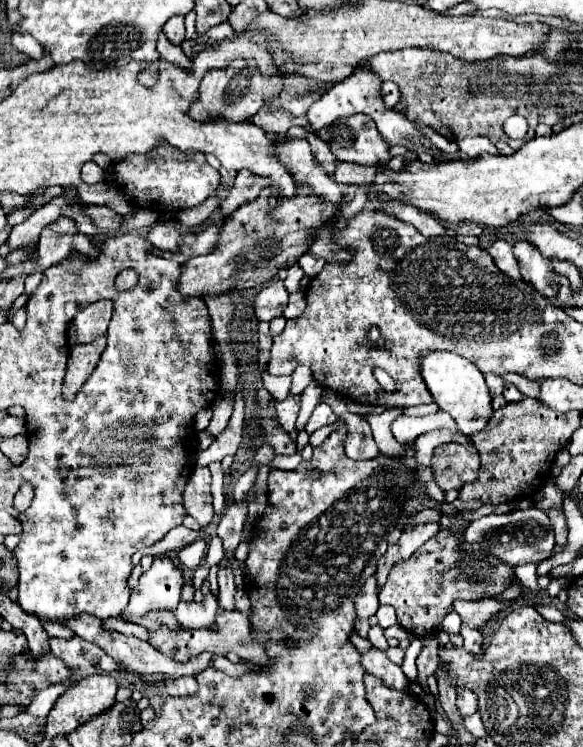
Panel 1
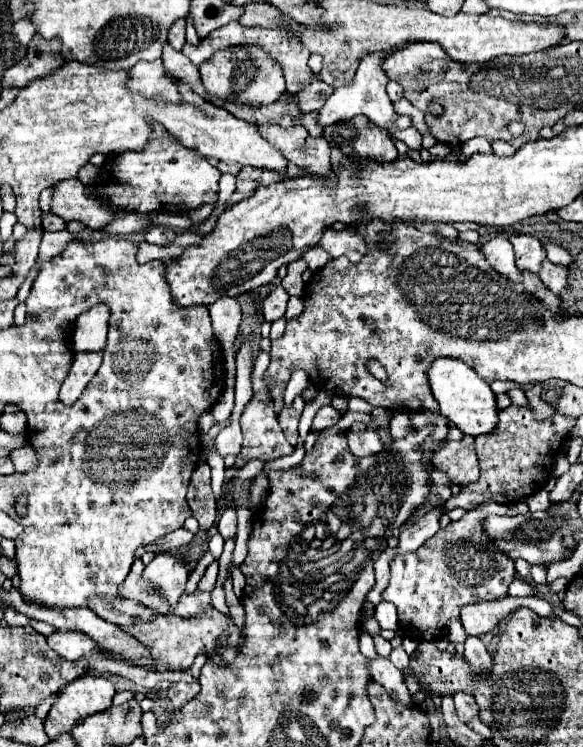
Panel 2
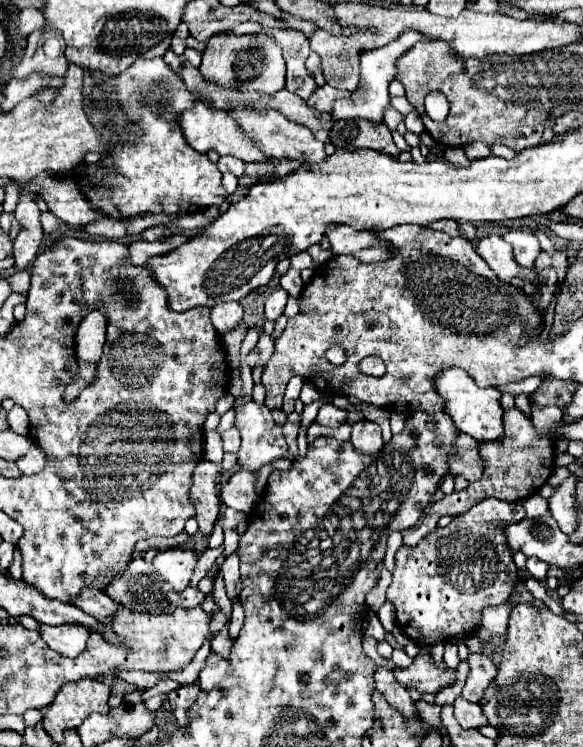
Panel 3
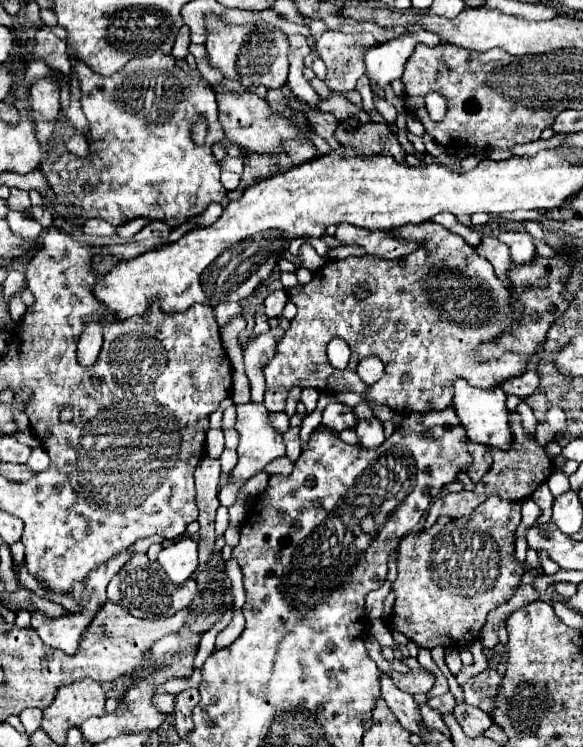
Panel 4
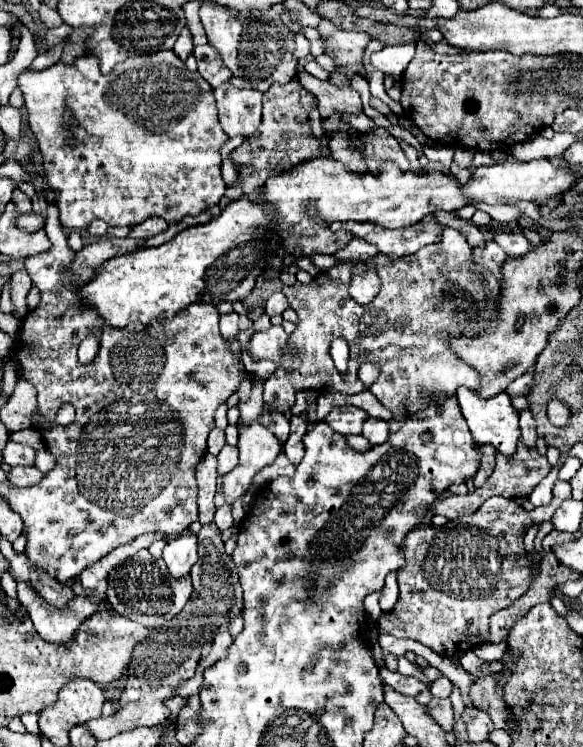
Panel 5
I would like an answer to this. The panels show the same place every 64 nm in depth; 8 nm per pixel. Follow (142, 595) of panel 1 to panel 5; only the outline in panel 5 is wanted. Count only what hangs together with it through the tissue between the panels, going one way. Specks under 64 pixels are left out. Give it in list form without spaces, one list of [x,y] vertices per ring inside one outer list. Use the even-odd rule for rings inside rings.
[[[184,532],[176,538],[170,538],[164,548],[164,560],[166,560],[172,576],[176,576],[176,578],[186,576],[198,560],[196,536],[192,532]]]

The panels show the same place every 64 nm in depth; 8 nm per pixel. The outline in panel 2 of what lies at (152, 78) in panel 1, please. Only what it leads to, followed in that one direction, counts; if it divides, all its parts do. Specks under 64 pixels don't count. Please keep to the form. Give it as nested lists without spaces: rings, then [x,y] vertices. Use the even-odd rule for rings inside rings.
[[[154,60],[154,62],[136,62],[130,72],[128,72],[128,84],[126,84],[132,92],[140,92],[146,98],[164,98],[166,102],[178,104],[182,102],[182,96],[178,92],[178,86],[174,84],[172,76],[168,76],[164,72],[162,60]]]

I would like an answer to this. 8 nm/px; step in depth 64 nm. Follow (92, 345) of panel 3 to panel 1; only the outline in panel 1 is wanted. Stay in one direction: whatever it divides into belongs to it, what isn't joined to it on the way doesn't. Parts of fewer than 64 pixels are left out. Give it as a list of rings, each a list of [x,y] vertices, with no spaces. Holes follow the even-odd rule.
[[[100,300],[79,312],[73,319],[73,324],[76,326],[76,342],[88,344],[104,336],[107,333],[110,314],[112,314],[112,300]]]

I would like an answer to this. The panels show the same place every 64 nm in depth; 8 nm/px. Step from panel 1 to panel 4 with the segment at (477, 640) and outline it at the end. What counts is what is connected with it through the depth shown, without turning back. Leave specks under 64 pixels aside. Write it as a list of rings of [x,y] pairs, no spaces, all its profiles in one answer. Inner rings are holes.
[[[488,668],[464,684],[464,700],[470,706],[476,706],[476,708],[492,714],[494,698],[498,696],[500,682],[502,682],[502,678],[494,670]]]

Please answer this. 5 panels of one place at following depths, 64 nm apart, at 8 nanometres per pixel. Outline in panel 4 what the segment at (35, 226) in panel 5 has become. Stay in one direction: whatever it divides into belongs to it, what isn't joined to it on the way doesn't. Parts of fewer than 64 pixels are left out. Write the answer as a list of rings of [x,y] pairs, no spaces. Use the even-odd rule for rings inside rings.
[[[10,210],[7,214],[7,220],[12,232],[20,237],[36,239],[43,230],[38,221],[29,219],[18,211]]]

